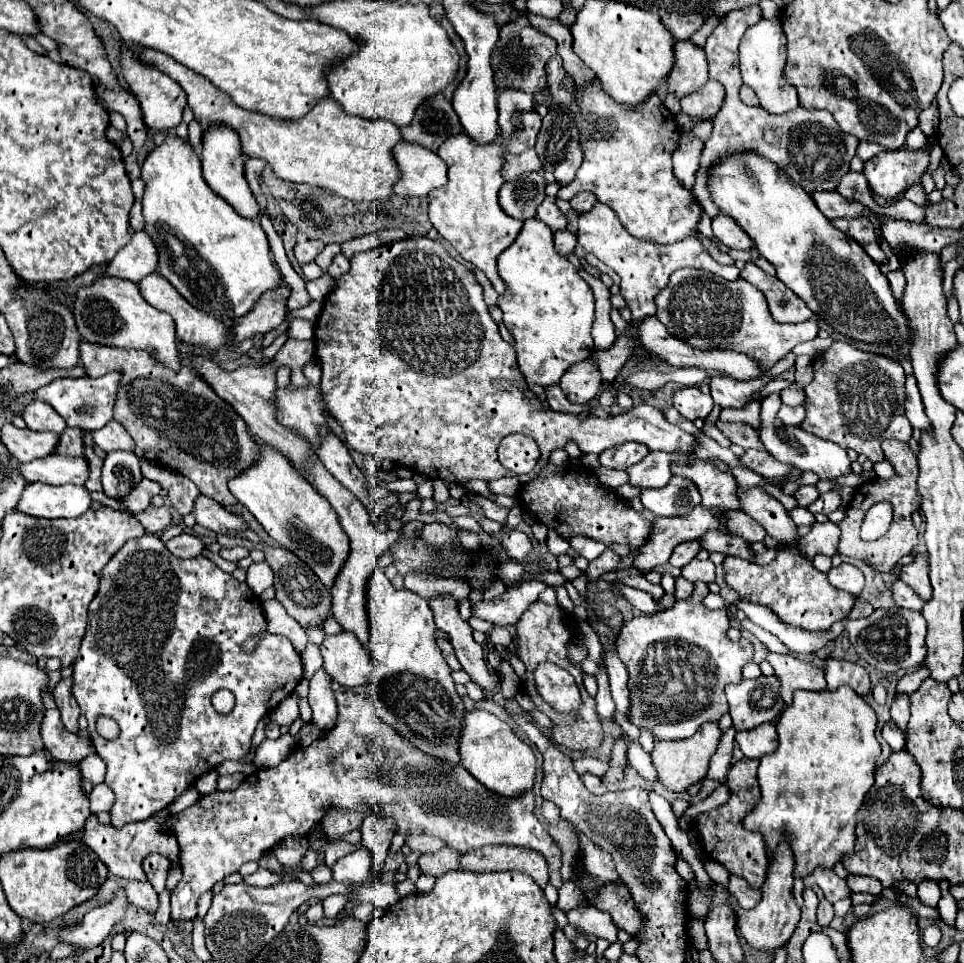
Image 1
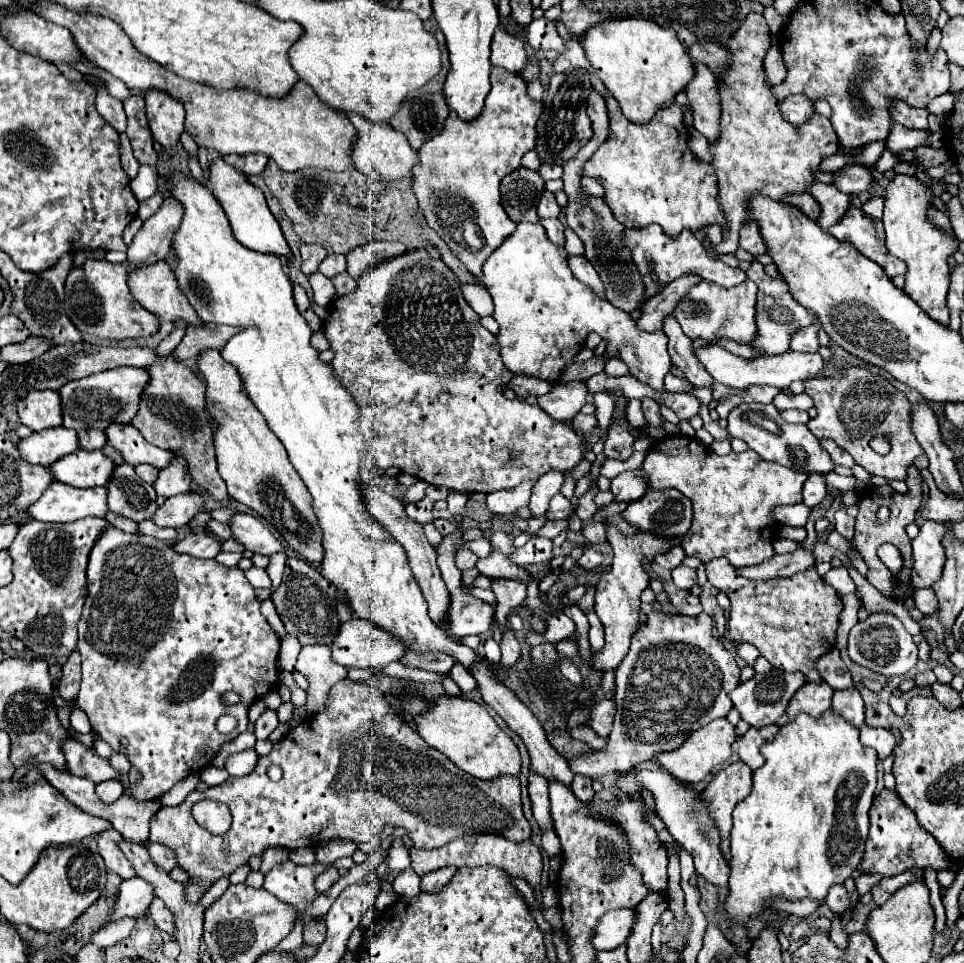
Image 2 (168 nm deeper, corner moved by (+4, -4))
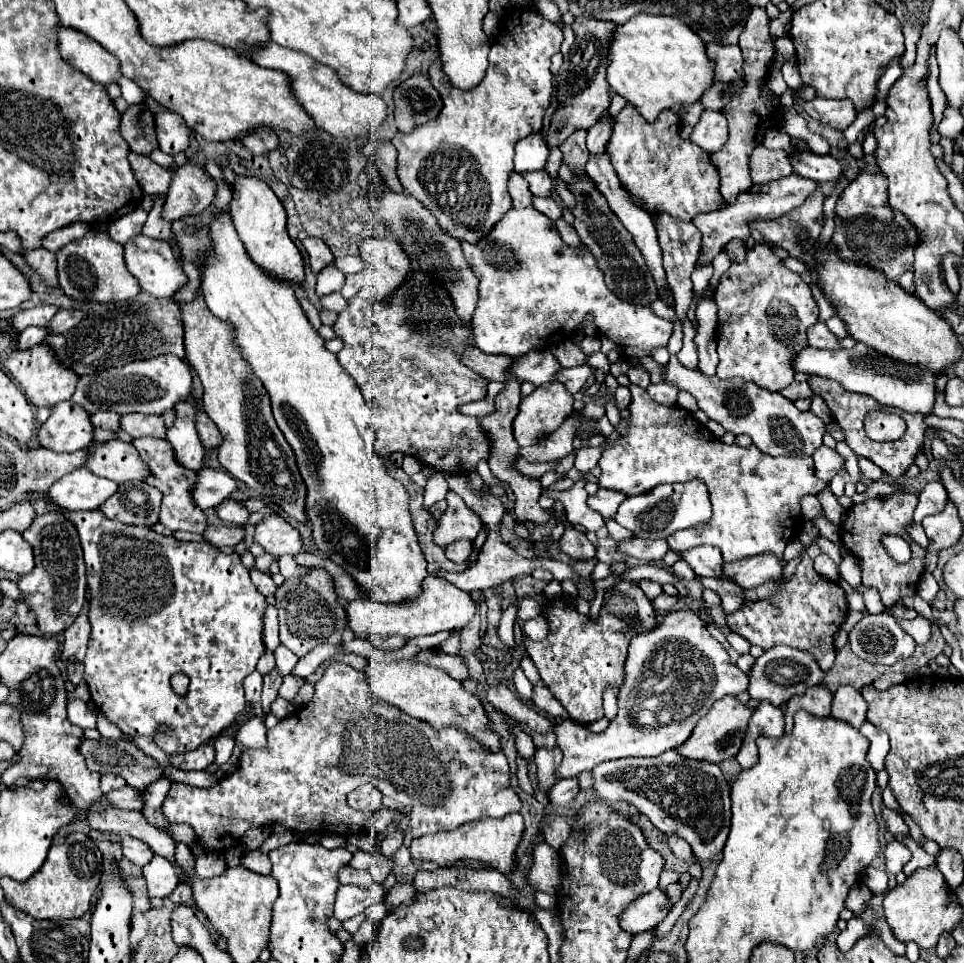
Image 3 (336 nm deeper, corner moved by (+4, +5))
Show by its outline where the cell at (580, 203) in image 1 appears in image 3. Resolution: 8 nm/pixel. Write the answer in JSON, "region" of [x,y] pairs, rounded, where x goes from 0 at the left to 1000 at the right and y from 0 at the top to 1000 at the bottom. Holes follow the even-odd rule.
{"region":[[[635,121],[631,126],[620,126],[616,132],[610,134],[610,157],[616,161],[622,161],[633,144],[633,132],[635,132]]]}

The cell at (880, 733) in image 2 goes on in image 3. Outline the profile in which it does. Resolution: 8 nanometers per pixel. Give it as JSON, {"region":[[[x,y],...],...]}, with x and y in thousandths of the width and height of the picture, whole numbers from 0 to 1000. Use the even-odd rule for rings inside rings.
{"region":[[[900,749],[892,755],[892,761],[902,769],[902,778],[900,778],[902,794],[907,796],[907,801],[913,801],[917,796],[917,788],[919,788],[921,778],[923,778],[921,763],[915,757],[911,757],[905,751],[900,751]]]}

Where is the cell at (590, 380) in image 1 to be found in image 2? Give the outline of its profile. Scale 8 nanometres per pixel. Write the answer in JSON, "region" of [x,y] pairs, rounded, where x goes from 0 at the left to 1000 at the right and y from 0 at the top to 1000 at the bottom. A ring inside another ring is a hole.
{"region":[[[575,399],[566,411],[558,411],[558,422],[579,438],[593,438],[593,434],[608,420],[608,401],[600,399]]]}

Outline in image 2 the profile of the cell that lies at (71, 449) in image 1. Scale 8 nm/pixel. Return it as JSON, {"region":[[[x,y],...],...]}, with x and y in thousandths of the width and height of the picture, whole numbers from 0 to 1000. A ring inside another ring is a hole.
{"region":[[[83,447],[81,449],[81,455],[83,455],[83,463],[89,465],[89,467],[100,467],[100,465],[108,465],[110,463],[110,449],[108,447]]]}

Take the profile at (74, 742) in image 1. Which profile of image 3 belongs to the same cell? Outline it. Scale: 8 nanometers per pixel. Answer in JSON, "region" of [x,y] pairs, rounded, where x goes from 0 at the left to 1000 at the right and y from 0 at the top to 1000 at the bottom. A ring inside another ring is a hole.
{"region":[[[87,767],[81,778],[93,801],[104,805],[124,805],[141,819],[149,819],[151,815],[164,811],[168,803],[160,788],[151,786],[139,772],[129,772],[124,767]]]}

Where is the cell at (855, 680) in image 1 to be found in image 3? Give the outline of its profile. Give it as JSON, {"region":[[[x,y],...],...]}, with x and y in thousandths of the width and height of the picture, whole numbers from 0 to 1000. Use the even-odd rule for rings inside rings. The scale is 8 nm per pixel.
{"region":[[[873,711],[865,720],[863,745],[876,747],[878,751],[882,751],[884,755],[890,757],[898,749],[898,736],[900,736],[900,732],[890,715],[886,715],[882,711]]]}

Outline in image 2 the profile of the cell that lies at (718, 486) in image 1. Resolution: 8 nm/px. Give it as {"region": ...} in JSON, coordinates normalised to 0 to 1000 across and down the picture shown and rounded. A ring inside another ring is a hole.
{"region":[[[695,451],[689,457],[680,459],[668,476],[664,488],[670,492],[672,509],[689,509],[701,507],[710,515],[714,515],[720,523],[720,544],[716,552],[707,559],[705,567],[712,577],[722,577],[724,582],[732,584],[739,579],[753,579],[759,588],[780,588],[788,586],[790,582],[803,577],[801,563],[807,559],[807,542],[801,538],[801,530],[805,525],[822,525],[832,521],[832,505],[838,496],[836,490],[826,490],[820,486],[811,486],[809,482],[795,482],[782,467],[774,467],[770,471],[757,469],[755,474],[745,474],[737,467],[737,463],[722,457],[722,453],[707,453]]]}

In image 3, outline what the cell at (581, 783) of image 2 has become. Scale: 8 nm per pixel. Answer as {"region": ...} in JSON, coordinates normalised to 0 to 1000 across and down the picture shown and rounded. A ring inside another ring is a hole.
{"region":[[[595,807],[595,809],[581,809],[571,819],[571,834],[579,836],[579,838],[589,838],[591,832],[600,826],[600,821],[602,821],[600,807]]]}

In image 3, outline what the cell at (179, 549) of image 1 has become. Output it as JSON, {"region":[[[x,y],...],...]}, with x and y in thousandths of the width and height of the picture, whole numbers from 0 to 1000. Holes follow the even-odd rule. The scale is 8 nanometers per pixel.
{"region":[[[216,545],[214,551],[210,553],[212,562],[216,562],[218,566],[224,568],[243,568],[245,564],[249,564],[253,560],[253,547],[247,545]]]}

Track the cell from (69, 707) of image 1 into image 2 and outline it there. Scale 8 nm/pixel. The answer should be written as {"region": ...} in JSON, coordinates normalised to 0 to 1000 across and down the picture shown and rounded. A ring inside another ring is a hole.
{"region":[[[77,675],[68,690],[64,692],[64,704],[62,704],[62,712],[60,719],[66,727],[77,727],[81,723],[81,714],[83,714],[83,677]]]}

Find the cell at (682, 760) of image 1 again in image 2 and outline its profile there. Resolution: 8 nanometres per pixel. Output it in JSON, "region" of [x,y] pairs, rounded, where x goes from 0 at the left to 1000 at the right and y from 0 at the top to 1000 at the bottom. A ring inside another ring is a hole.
{"region":[[[745,746],[745,748],[739,748],[737,752],[732,752],[730,756],[718,760],[712,766],[712,771],[707,773],[707,777],[701,777],[699,781],[687,781],[680,785],[680,789],[693,802],[699,802],[699,806],[703,806],[703,810],[712,810],[714,814],[724,814],[724,812],[732,810],[734,804],[739,804],[747,793],[751,793],[757,787],[761,768],[763,768],[763,754],[759,754],[753,746]]]}

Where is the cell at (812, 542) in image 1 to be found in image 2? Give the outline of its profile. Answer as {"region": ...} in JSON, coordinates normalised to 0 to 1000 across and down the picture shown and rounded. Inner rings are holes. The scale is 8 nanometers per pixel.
{"region":[[[828,567],[826,573],[805,575],[799,582],[793,582],[790,586],[774,588],[774,590],[763,590],[763,592],[774,602],[801,602],[801,600],[824,598],[826,594],[832,594],[832,592],[836,592],[840,588],[844,588],[842,573],[838,573],[832,567]]]}

